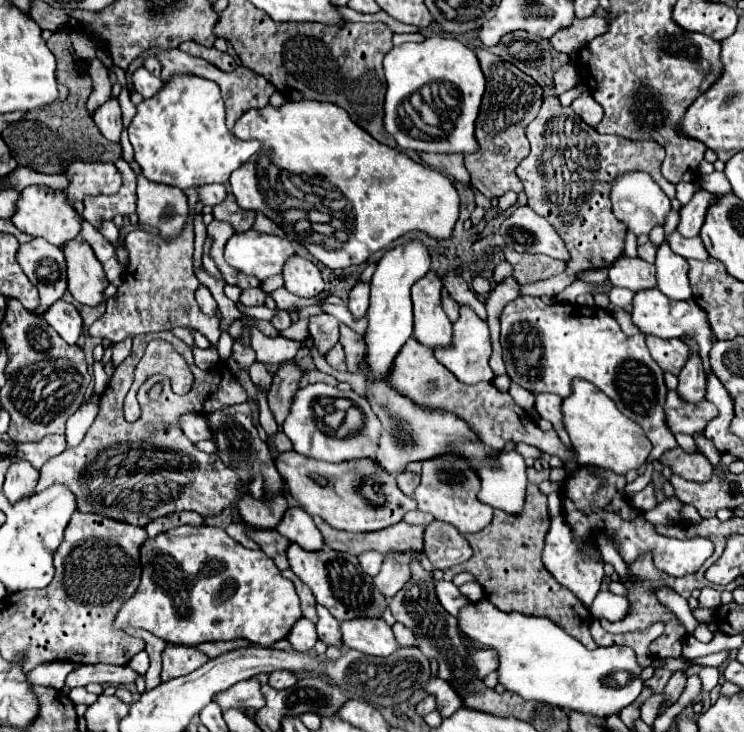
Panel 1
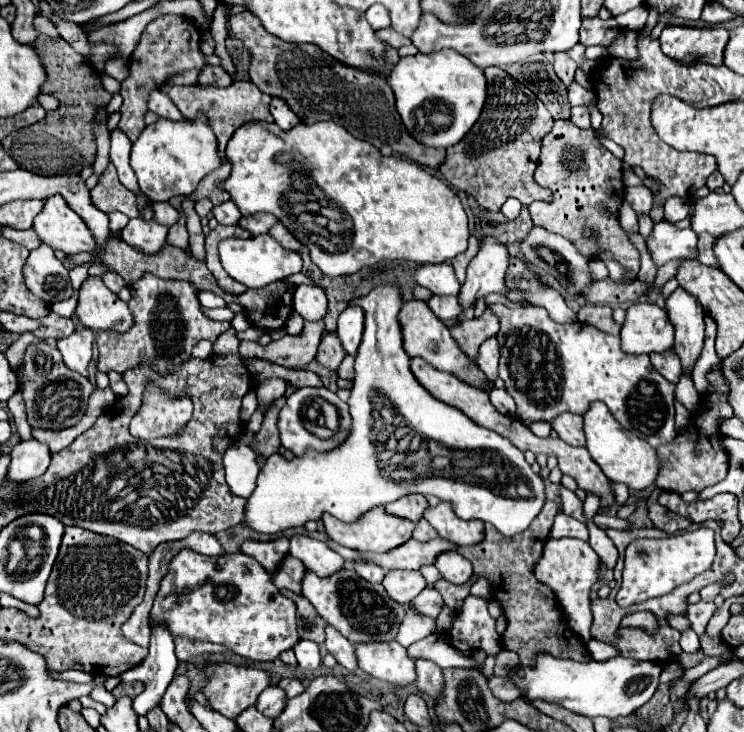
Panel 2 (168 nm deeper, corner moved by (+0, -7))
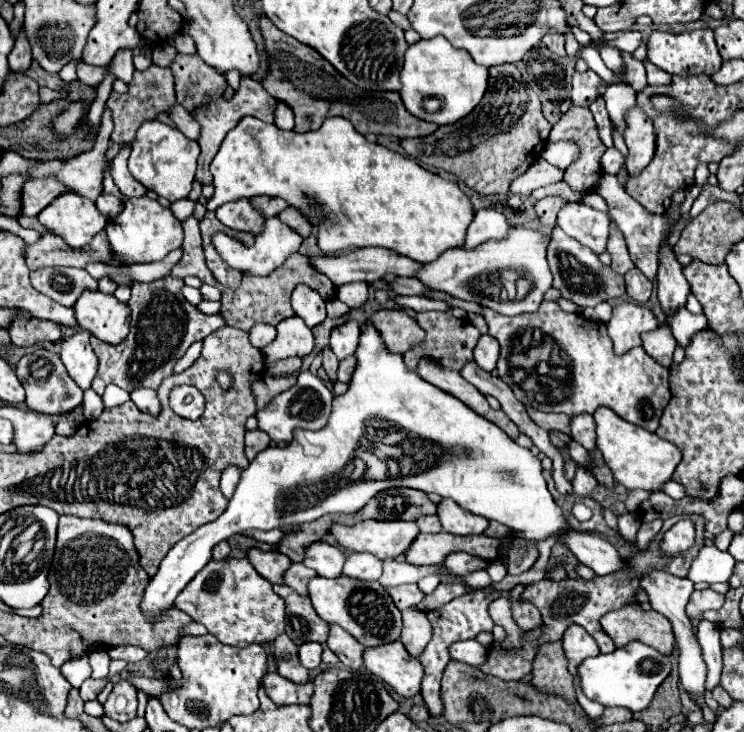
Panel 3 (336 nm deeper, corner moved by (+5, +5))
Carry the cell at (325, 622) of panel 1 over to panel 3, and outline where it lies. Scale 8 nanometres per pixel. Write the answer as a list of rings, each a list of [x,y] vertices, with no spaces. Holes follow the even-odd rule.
[[[338,624],[330,626],[330,636],[328,636],[328,648],[340,658],[340,662],[350,668],[350,670],[358,670],[362,666],[362,652],[364,646],[360,642],[354,640],[354,636],[350,636],[344,628],[340,628]]]

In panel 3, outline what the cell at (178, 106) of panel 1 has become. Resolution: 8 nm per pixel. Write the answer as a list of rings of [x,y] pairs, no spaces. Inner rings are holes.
[[[148,120],[138,128],[136,138],[132,140],[128,170],[148,190],[154,190],[158,196],[176,202],[186,198],[192,188],[198,156],[200,156],[200,146],[196,140],[186,140],[186,136],[178,128],[172,128],[160,120]]]

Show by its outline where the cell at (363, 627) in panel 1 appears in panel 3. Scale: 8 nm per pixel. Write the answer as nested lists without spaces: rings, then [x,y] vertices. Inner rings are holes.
[[[396,640],[396,644],[382,644],[376,648],[364,650],[364,666],[382,678],[388,686],[392,686],[400,696],[414,696],[420,692],[420,680],[424,674],[422,664],[412,658],[404,644]]]

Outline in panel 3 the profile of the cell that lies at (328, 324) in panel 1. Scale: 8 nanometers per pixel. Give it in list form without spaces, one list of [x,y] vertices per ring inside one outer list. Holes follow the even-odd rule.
[[[326,346],[324,350],[322,350],[322,366],[324,366],[324,370],[328,372],[328,376],[330,376],[330,380],[334,382],[336,380],[336,370],[338,370],[338,360],[336,360],[336,354],[332,352],[332,348],[330,346]]]

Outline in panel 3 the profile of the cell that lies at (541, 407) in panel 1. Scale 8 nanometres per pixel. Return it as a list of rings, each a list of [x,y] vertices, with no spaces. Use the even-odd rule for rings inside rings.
[[[580,414],[570,418],[570,438],[582,444],[586,450],[596,448],[596,424],[592,414]]]

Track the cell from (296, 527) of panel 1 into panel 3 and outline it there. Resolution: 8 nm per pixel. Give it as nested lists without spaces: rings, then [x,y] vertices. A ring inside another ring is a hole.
[[[324,540],[310,544],[304,550],[304,564],[308,568],[314,568],[320,576],[326,576],[326,578],[340,576],[344,560],[346,560],[344,552],[338,546],[328,544]]]

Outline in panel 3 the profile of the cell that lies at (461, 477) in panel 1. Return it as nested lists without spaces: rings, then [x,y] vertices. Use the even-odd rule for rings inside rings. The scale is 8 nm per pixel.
[[[442,498],[438,502],[438,510],[436,510],[442,530],[450,532],[450,534],[482,534],[488,528],[488,520],[482,516],[476,516],[472,512],[462,510],[454,500]]]

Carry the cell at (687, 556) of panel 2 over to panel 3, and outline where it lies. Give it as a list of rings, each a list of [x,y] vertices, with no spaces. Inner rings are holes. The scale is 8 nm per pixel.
[[[680,520],[664,534],[664,538],[660,542],[660,552],[668,554],[668,556],[684,554],[694,546],[694,538],[696,538],[694,522]]]

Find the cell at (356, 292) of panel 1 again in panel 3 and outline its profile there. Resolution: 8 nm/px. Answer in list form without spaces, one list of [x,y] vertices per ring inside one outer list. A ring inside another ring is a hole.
[[[348,320],[332,330],[330,348],[334,350],[338,360],[344,360],[346,356],[352,356],[356,352],[358,336],[360,336],[360,324],[356,320]]]

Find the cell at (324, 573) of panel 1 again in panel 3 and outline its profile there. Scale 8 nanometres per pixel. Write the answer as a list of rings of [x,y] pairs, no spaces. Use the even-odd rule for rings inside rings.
[[[344,574],[338,578],[314,576],[308,582],[308,592],[310,592],[310,600],[318,616],[326,620],[328,624],[342,626],[360,644],[378,646],[378,644],[394,642],[400,638],[402,614],[396,608],[396,604],[392,604],[392,596],[388,596],[388,590],[382,588],[378,582],[352,580]]]

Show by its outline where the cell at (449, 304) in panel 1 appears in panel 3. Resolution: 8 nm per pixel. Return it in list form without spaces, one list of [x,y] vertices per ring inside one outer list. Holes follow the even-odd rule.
[[[396,278],[392,282],[392,290],[396,294],[406,294],[406,296],[424,296],[424,294],[432,292],[432,288],[428,288],[424,282],[416,280],[416,278]]]

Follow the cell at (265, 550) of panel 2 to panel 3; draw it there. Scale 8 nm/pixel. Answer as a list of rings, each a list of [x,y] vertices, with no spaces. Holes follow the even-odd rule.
[[[250,548],[248,550],[248,560],[252,562],[252,566],[256,568],[256,572],[260,576],[264,576],[268,582],[276,584],[282,582],[282,574],[286,572],[286,568],[290,566],[292,560],[288,560],[288,556],[284,556],[282,552],[278,552],[276,548],[272,550],[260,550],[260,548]]]

